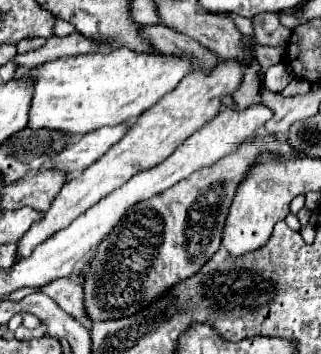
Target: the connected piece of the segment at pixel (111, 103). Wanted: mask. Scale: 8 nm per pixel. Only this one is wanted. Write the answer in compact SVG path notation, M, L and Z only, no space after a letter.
M126 47L112 49L110 53L88 53L48 61L30 71L36 83L28 127L54 127L70 137L80 137L104 125L120 125L156 105L156 101L160 101L164 93L170 93L190 71L192 61L168 57L160 51L140 53Z

